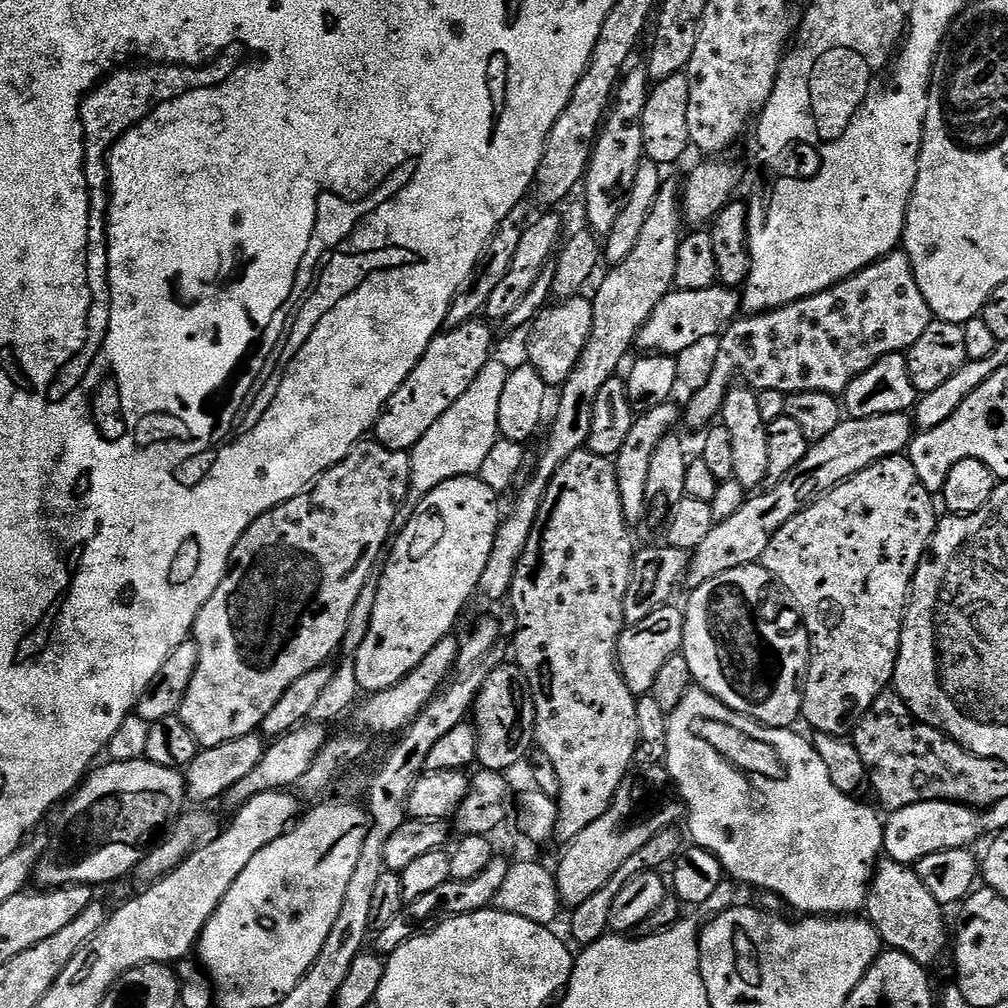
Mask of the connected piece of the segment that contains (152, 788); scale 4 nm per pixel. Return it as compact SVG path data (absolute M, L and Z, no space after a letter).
M147 758L139 759L116 760L113 764L104 764L100 769L97 767L89 771L84 777L80 787L63 805L64 833L61 834L60 841L48 853L45 851L36 863L34 880L35 883L40 883L37 885L41 889L64 888L68 884L97 886L96 884L108 884L111 880L120 880L127 872L128 875L135 873L146 846L153 843L152 835L159 828L167 829L185 811L183 775L177 769L151 764Z

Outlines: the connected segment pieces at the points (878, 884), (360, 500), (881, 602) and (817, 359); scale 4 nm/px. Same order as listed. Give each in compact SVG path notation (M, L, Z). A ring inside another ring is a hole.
M887 858L877 863L868 889L866 916L889 949L906 954L925 966L942 959L944 951L950 948L950 928L948 932L944 925L944 912L934 894L922 886L922 878L918 878L915 867Z
M365 438L352 447L352 452L346 459L323 472L311 488L299 492L294 498L290 498L286 502L274 506L266 514L262 514L244 531L242 538L238 538L232 551L232 557L228 559L228 570L225 572L218 590L214 590L214 594L210 594L210 598L196 616L195 626L192 627L192 636L198 646L198 666L194 670L194 678L190 678L190 686L186 690L186 696L182 698L182 706L178 715L180 721L186 726L186 730L190 730L190 734L194 734L200 748L222 746L222 742L253 735L263 725L266 714L270 714L270 710L274 710L274 706L278 706L278 698L282 698L282 694L286 694L286 690L290 690L290 686L294 686L294 682L298 682L298 678L310 674L315 668L327 665L328 659L337 655L340 643L346 634L346 626L350 622L350 610L354 610L354 602L358 602L362 590L369 587L368 575L371 574L376 559L378 559L378 564L393 535L394 514L404 503L409 484L409 453L386 450L386 446Z
M907 455L887 456L812 501L770 538L762 563L794 598L808 631L808 643L812 645L800 710L803 723L808 723L813 733L847 737L866 710L893 683L912 579L928 550L938 519L932 500L933 493L922 486Z
M900 250L891 252L833 288L807 296L805 300L788 304L785 308L774 308L771 312L748 314L733 320L719 337L720 349L716 352L716 361L704 385L689 398L688 405L683 405L683 423L699 430L707 429L719 417L728 389L737 383L736 376L744 376L743 383L756 392L829 392L831 396L839 397L847 390L848 383L858 378L858 374L870 370L874 362L892 352L903 353L912 348L914 342L926 334L926 326L930 326L933 319L926 298L922 298L922 290L918 290L907 255Z

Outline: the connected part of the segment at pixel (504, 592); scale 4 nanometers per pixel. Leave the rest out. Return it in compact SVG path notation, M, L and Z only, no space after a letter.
M665 179L646 218L646 226L642 226L642 235L639 236L634 251L621 264L611 265L604 281L595 285L596 296L591 297L592 333L582 350L582 358L578 358L578 366L574 366L574 374L570 374L570 378L566 378L559 389L560 401L556 404L556 417L552 420L544 453L536 464L536 473L517 494L512 513L509 516L507 513L500 521L500 529L496 531L494 546L490 550L490 562L486 562L486 570L482 570L479 595L500 600L511 593L518 558L522 558L530 530L534 530L538 510L552 476L560 469L562 462L566 462L566 458L581 451L588 443L590 418L594 414L594 398L598 398L598 390L602 390L604 383L610 382L610 378L621 371L620 363L623 362L624 355L633 351L636 336L650 314L654 314L654 306L658 306L658 302L662 302L662 298L673 291L676 282L674 270L678 270L678 246L682 239L680 224L682 225L681 185Z

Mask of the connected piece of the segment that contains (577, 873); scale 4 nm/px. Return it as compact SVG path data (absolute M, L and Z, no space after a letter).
M667 767L642 768L624 777L616 796L608 804L606 814L598 822L590 822L563 849L560 865L555 865L554 875L560 903L571 910L582 906L597 890L602 890L614 873L632 857L641 846L646 846L662 830L673 827L682 816L682 801L672 782Z

